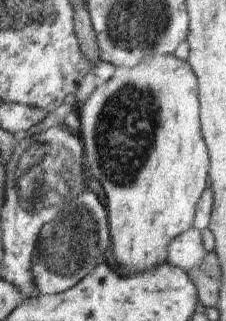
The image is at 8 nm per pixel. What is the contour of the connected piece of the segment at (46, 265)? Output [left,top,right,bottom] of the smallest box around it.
[32,188,112,295]

